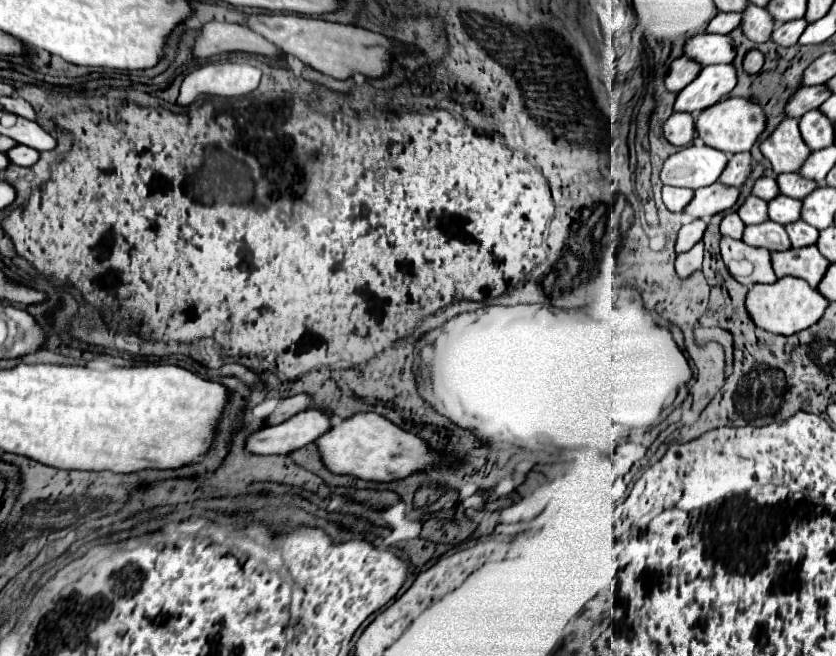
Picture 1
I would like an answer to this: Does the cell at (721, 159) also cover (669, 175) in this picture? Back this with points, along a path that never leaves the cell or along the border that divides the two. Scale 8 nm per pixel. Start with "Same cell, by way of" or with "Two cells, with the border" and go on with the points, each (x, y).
Same cell, by way of (695, 165)

